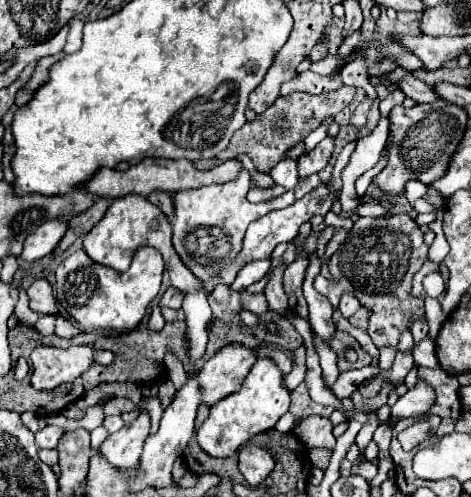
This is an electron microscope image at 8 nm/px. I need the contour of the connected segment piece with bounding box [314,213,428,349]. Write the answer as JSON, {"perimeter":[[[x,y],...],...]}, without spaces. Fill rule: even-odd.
{"perimeter":[[[398,213],[378,219],[360,217],[348,235],[354,237],[348,237],[340,245],[340,249],[328,259],[328,271],[336,283],[332,279],[324,279],[322,275],[318,275],[314,287],[332,303],[332,307],[338,305],[340,295],[346,291],[358,297],[358,301],[370,311],[368,335],[372,337],[374,345],[390,345],[396,349],[404,327],[424,317],[422,297],[410,295],[412,277],[428,259],[428,245],[424,243],[424,233],[408,213]],[[358,237],[362,237],[360,243]]]}

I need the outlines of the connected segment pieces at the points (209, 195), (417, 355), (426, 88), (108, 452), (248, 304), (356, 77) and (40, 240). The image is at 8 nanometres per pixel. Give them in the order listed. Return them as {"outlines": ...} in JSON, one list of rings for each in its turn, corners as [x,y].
{"outlines":[[[[246,169],[240,171],[236,181],[230,183],[222,183],[222,185],[208,185],[208,187],[200,187],[200,189],[186,189],[186,191],[178,191],[174,193],[172,201],[174,201],[174,221],[172,221],[172,245],[176,249],[176,253],[180,255],[182,263],[198,277],[198,279],[208,279],[210,275],[216,275],[222,269],[222,263],[230,263],[230,259],[236,259],[238,251],[240,251],[240,243],[242,243],[242,235],[246,233],[246,227],[254,221],[264,217],[266,213],[274,211],[274,209],[284,209],[290,203],[294,203],[294,191],[286,191],[284,197],[274,197],[270,201],[262,201],[262,203],[248,203],[246,193],[250,187],[250,175]]],[[[426,337],[413,350],[414,363],[418,366],[428,368],[436,368],[439,366],[438,358],[436,357],[435,344]]],[[[404,75],[398,81],[398,87],[400,87],[400,91],[404,91],[406,97],[412,97],[416,103],[430,103],[430,101],[438,99],[434,95],[434,91],[430,91],[430,85],[426,85],[420,79],[414,79],[412,75]]],[[[142,411],[138,419],[132,423],[126,423],[118,433],[112,433],[102,445],[100,453],[102,457],[118,471],[128,471],[138,465],[142,443],[146,441],[150,431],[150,417]]],[[[240,291],[241,305],[244,310],[248,310],[255,314],[264,313],[269,310],[268,302],[265,295],[249,294],[247,291]]],[[[352,59],[350,63],[346,63],[346,67],[342,67],[340,77],[344,81],[344,85],[352,85],[352,87],[362,87],[367,96],[371,100],[375,100],[378,95],[374,86],[368,83],[366,77],[366,59]]],[[[64,219],[44,221],[44,225],[40,225],[32,235],[28,235],[20,259],[36,261],[36,259],[50,255],[56,249],[56,245],[60,243],[60,239],[64,237],[66,229],[68,229],[68,221]]]]}

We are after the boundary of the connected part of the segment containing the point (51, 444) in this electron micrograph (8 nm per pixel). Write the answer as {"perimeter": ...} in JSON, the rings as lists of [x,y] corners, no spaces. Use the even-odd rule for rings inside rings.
{"perimeter":[[[46,425],[42,431],[36,433],[36,445],[38,447],[46,447],[46,449],[56,449],[58,439],[64,435],[62,427],[56,425]]]}

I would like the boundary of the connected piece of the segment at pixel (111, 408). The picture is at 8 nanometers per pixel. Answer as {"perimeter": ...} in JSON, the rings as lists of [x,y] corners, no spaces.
{"perimeter":[[[112,397],[106,405],[104,405],[104,413],[106,415],[122,415],[126,411],[132,411],[132,409],[138,409],[132,401],[128,399],[120,399],[120,397]]]}

